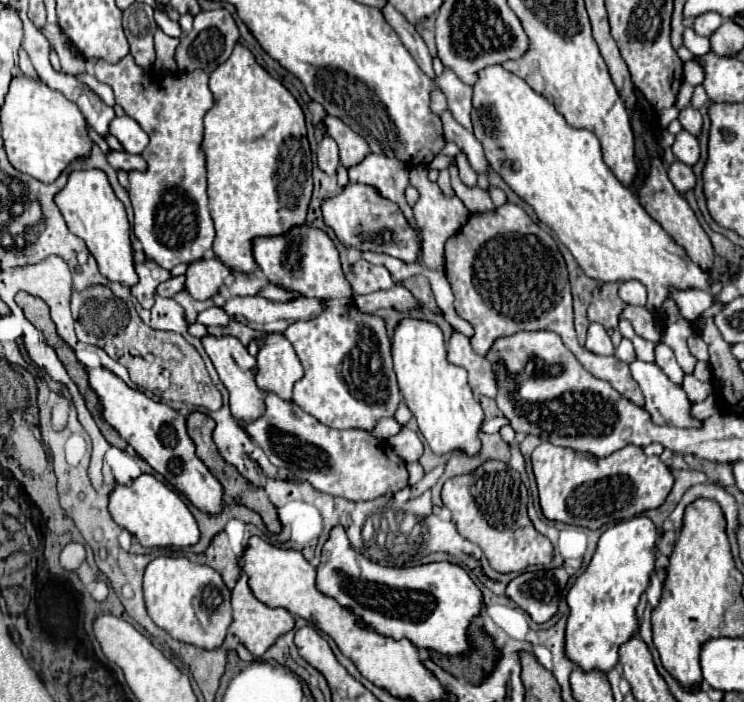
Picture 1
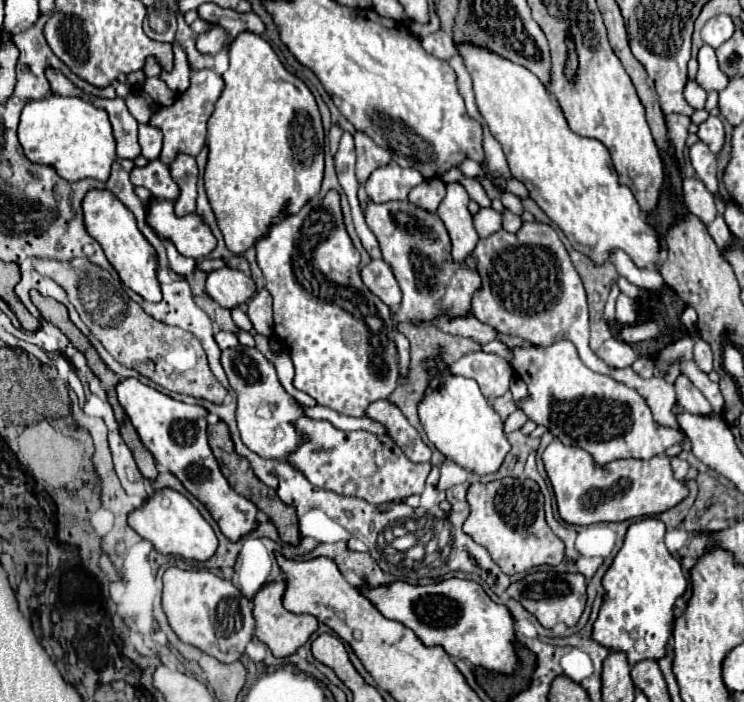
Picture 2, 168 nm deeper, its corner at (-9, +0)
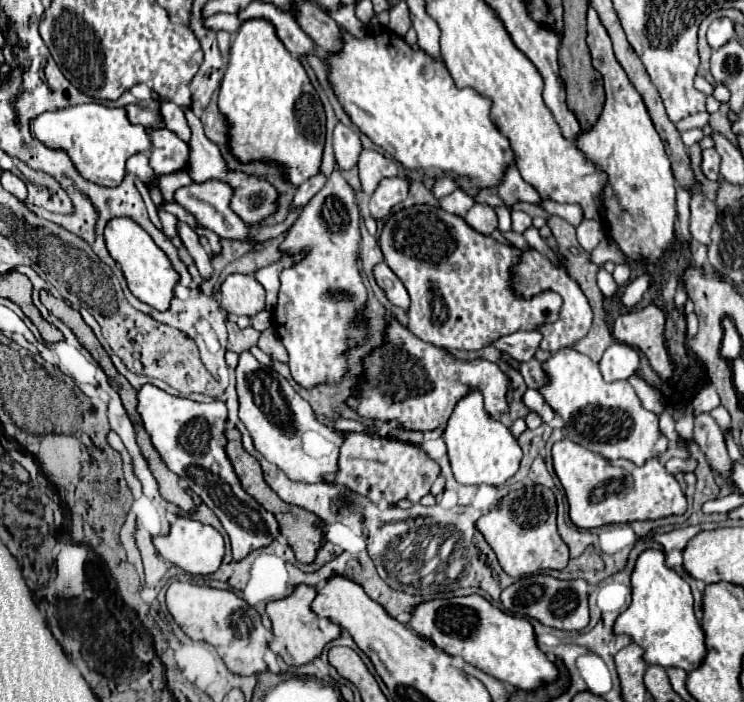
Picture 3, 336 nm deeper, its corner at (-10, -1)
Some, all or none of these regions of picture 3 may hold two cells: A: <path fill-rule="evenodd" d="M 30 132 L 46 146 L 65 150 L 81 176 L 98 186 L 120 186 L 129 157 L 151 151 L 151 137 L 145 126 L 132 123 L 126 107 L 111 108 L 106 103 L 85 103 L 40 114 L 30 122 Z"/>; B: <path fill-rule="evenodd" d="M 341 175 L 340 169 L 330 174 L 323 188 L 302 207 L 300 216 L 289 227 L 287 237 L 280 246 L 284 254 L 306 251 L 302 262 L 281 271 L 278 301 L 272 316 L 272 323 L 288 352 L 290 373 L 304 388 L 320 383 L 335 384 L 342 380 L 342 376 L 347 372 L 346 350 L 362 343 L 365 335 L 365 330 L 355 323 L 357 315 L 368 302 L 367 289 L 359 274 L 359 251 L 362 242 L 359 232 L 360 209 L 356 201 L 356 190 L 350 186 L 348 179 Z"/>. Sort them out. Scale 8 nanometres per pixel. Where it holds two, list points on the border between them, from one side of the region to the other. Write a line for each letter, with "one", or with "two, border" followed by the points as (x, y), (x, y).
A: one
B: one

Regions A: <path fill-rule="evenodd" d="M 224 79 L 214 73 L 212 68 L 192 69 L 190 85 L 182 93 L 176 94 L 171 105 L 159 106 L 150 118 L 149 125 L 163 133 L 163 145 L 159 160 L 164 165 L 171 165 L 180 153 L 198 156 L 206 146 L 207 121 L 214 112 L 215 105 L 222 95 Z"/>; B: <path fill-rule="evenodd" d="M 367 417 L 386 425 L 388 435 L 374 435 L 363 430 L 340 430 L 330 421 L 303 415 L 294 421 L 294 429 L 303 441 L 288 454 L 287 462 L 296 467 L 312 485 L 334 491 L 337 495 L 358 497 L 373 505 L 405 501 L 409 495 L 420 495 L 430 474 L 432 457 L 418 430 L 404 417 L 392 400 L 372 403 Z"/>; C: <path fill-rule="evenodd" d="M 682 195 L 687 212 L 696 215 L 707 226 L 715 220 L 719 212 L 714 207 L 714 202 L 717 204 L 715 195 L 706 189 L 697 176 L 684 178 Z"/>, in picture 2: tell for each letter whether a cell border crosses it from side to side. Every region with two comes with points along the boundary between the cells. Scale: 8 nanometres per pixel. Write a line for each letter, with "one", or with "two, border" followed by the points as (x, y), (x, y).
A: one
B: two, border (387, 435), (413, 462), (428, 463)
C: one

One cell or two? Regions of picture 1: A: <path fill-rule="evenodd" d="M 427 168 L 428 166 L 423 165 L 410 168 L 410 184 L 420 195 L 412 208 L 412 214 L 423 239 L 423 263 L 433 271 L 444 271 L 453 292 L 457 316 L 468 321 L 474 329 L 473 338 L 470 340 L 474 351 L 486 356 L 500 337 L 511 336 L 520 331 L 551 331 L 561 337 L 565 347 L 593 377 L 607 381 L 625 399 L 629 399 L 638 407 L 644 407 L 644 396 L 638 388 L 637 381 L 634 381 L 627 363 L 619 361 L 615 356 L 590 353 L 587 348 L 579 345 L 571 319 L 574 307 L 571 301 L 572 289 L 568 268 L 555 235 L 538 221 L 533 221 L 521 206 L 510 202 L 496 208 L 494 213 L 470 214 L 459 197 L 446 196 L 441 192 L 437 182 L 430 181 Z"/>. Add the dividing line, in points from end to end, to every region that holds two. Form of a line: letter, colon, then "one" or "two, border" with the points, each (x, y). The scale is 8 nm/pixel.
A: two, border (470, 214), (465, 223), (444, 243), (444, 270)

